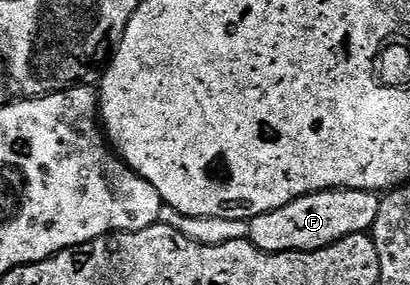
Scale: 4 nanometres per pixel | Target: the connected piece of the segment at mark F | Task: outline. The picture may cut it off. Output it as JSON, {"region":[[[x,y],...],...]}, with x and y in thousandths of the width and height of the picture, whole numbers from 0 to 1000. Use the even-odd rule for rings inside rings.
{"region":[[[768,670],[688,719],[688,733],[602,772],[600,839],[634,881],[659,888],[773,881],[856,825],[905,814],[927,705],[929,688],[915,670]]]}

